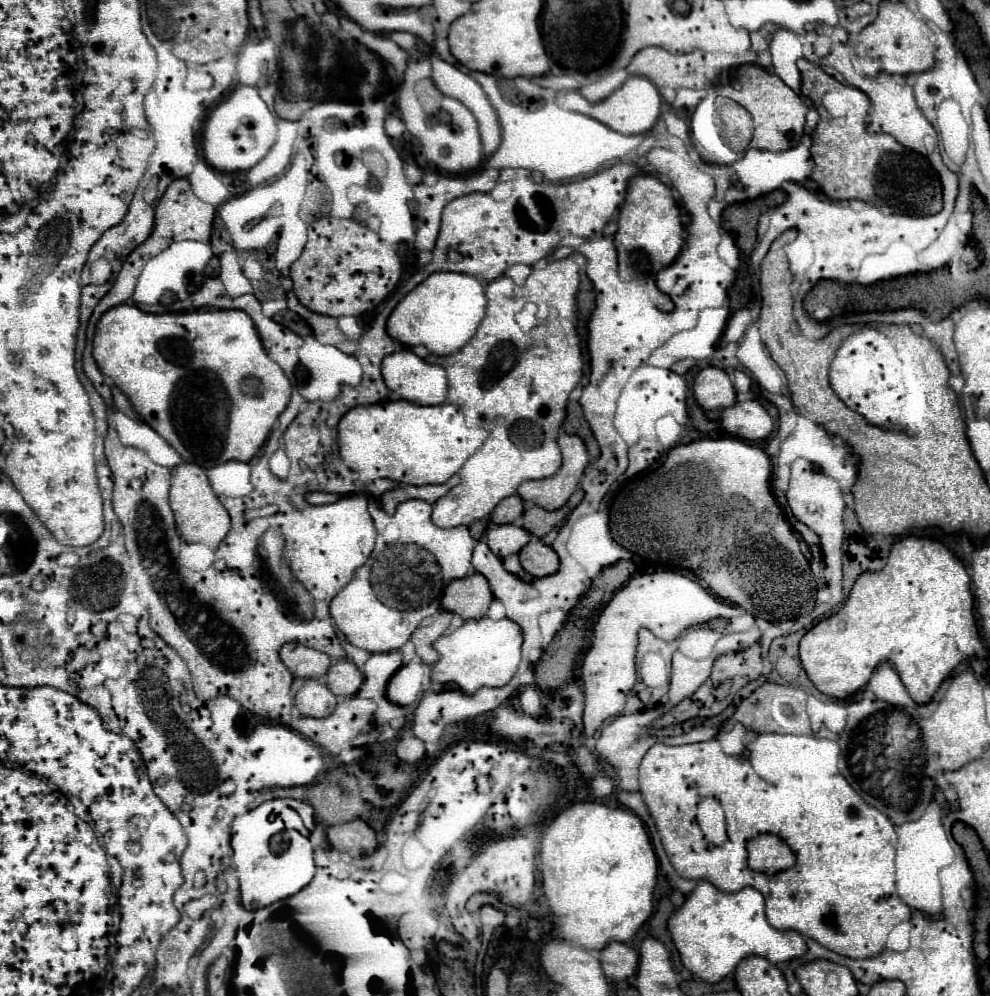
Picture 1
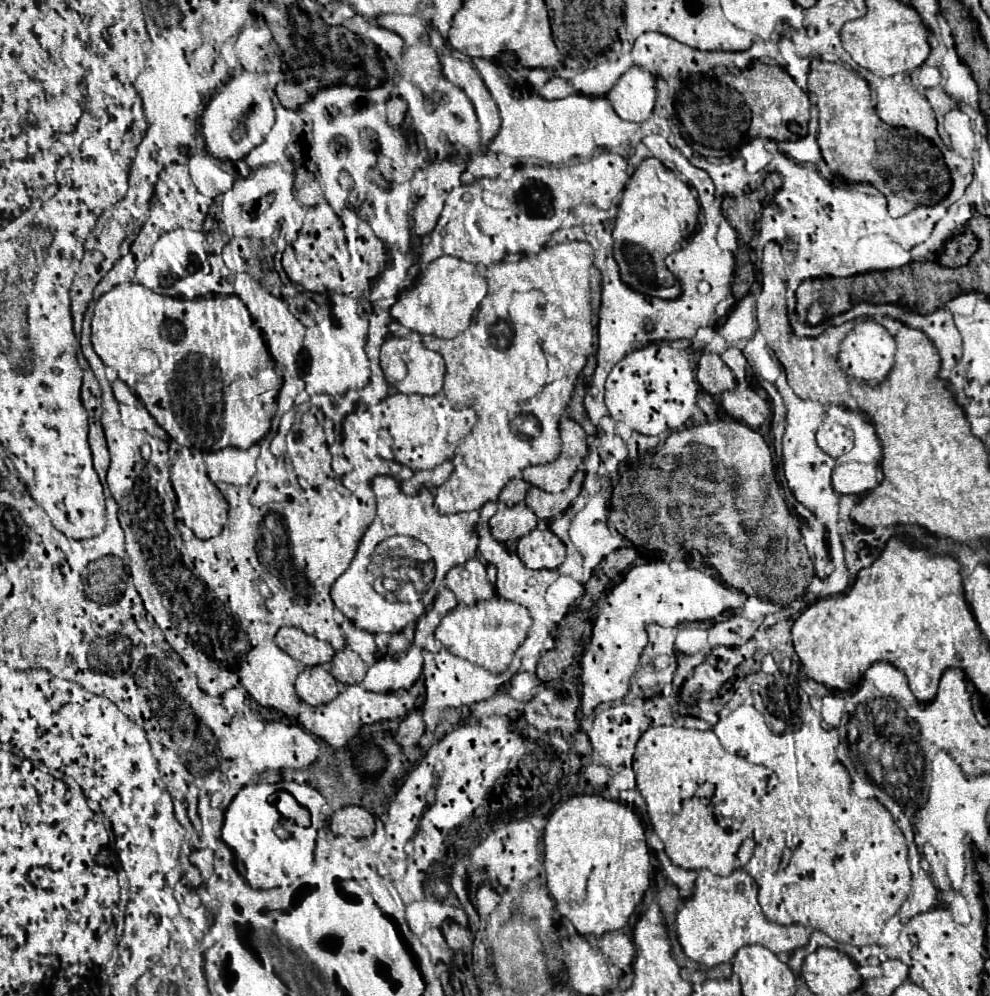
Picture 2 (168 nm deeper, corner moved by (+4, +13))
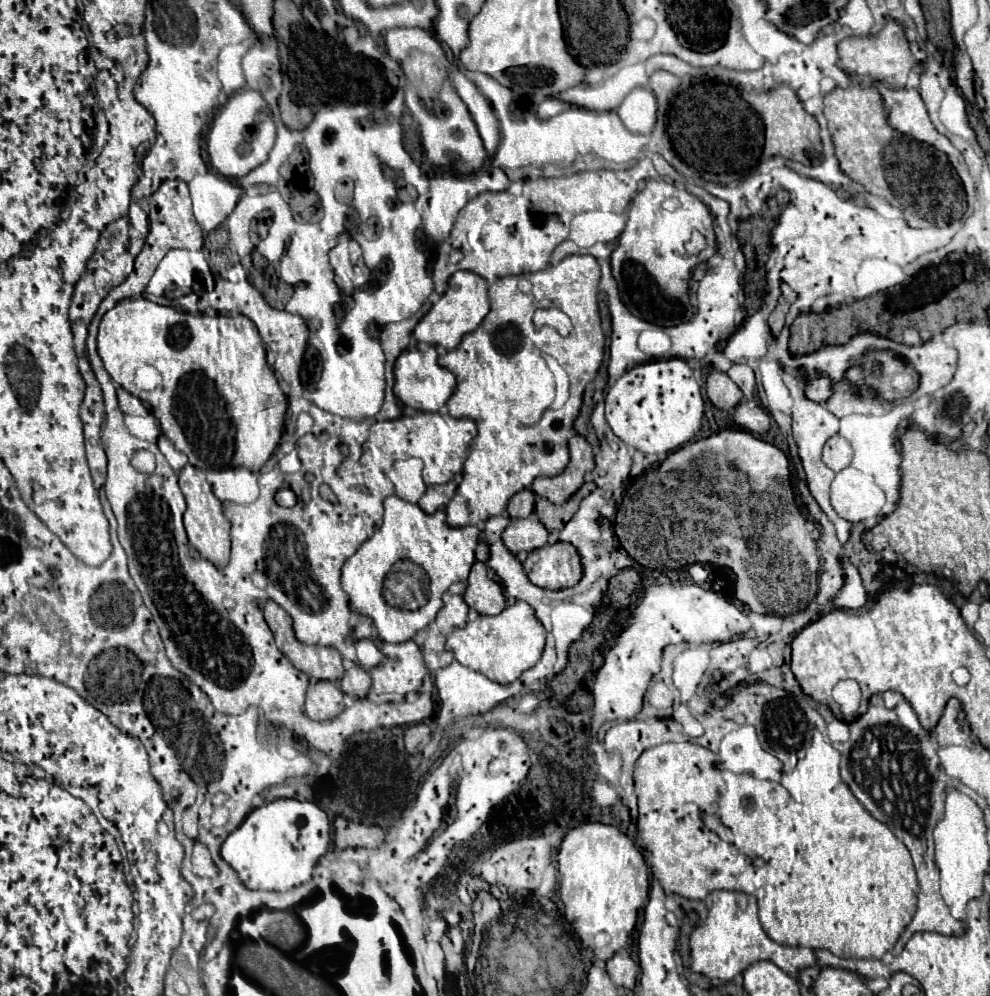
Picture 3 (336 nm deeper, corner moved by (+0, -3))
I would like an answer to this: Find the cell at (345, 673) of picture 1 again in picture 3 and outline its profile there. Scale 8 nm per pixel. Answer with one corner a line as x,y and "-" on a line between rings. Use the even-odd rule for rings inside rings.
353,666
345,672
345,676
341,678
341,690
349,696
357,696
357,698
365,698
367,692
371,688
371,676
361,668
361,666

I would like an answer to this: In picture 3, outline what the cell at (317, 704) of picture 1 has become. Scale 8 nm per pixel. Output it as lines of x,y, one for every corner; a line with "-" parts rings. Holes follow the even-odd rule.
319,680
309,686
305,712
311,720
331,720
343,712
343,692
339,686
327,680

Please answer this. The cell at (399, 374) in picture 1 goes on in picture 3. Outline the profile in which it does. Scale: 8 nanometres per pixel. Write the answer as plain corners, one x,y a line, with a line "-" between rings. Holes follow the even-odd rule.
435,346
429,350
407,350
399,356
395,364
395,396
405,404
421,412
439,412
439,408
451,398
457,386
457,378
447,368
439,366
439,354

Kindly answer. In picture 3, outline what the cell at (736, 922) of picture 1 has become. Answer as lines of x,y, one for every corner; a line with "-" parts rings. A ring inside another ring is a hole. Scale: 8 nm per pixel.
717,890
711,894
713,904
709,910
709,918
691,934
691,960
693,970
707,976
707,978
719,978
719,980
733,980
735,976
743,974
743,970
755,962
769,960
775,962
781,970
795,974
803,968
815,966
817,958
811,948
791,948
773,942
757,916
757,898
743,894
743,892
727,892

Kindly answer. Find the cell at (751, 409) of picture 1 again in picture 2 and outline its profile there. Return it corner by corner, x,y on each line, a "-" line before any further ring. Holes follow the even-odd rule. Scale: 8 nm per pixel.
739,388
721,394
725,410
737,420
751,428
761,426
771,418
771,404
755,390

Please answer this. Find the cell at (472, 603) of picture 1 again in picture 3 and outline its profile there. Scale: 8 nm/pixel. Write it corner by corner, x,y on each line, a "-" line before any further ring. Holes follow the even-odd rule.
483,562
473,564
469,586
463,598
469,608
477,610
479,614
499,614
505,608
505,594
501,586
489,578
487,566

